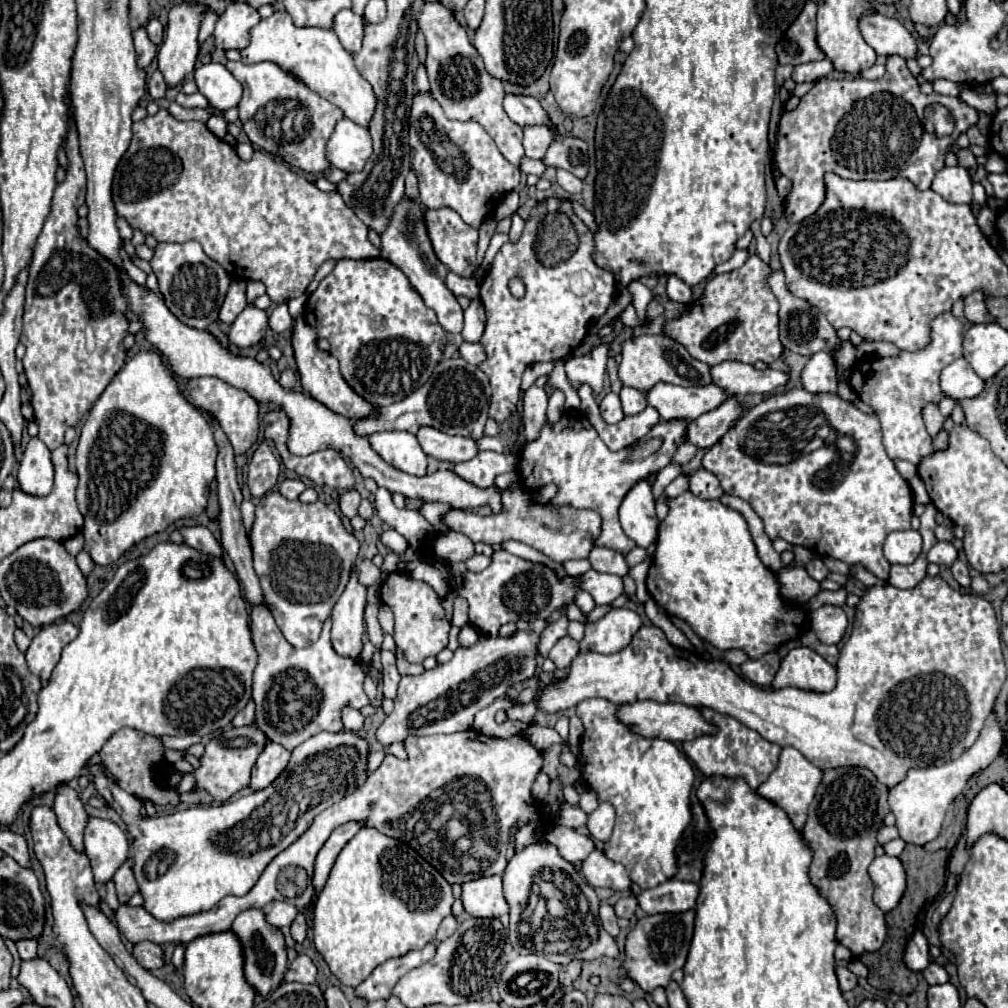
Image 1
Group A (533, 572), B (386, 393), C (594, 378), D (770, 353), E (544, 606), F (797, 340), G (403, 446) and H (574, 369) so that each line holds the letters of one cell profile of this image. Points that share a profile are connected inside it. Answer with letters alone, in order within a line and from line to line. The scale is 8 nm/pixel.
A E
B
C H
D
F
G

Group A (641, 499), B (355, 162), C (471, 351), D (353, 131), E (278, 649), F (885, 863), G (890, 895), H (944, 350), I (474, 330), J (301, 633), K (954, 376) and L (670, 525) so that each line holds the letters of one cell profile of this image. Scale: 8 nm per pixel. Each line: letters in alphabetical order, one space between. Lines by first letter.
A
B D
C
E
F G
H
I
J
K
L

